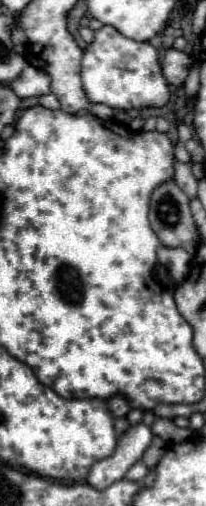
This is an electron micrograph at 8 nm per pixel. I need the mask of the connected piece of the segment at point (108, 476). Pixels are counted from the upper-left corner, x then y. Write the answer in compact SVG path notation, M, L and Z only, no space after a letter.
M143 422L137 426L131 426L125 434L119 436L117 446L111 456L97 460L87 476L87 482L93 484L97 490L105 490L109 484L121 480L127 470L141 460L143 452L153 440L153 432Z

